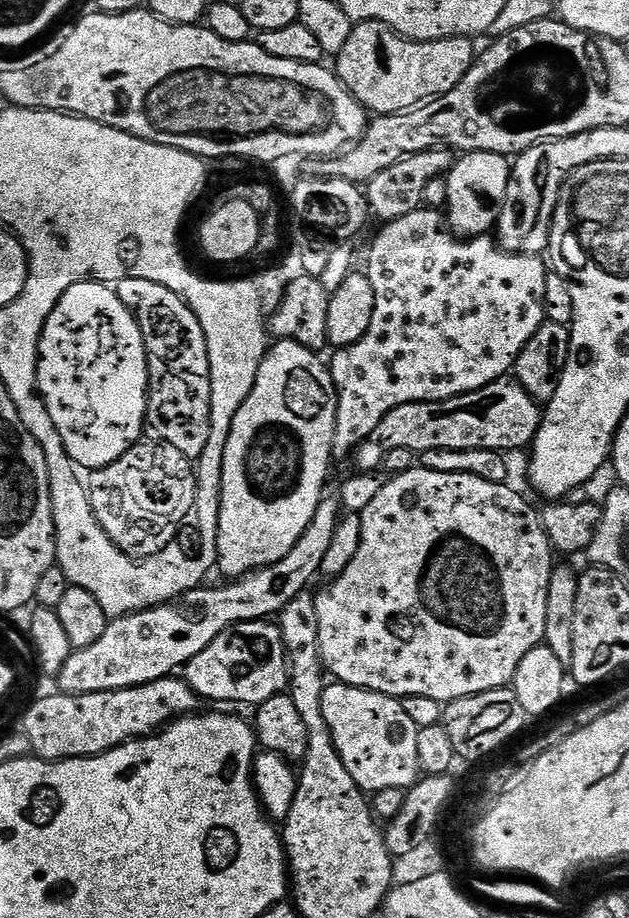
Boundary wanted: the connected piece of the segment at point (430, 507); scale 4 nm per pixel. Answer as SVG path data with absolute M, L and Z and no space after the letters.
M413 466L409 472L387 481L378 496L359 513L362 542L358 542L358 554L350 566L321 595L317 595L318 646L321 662L329 677L337 676L341 685L377 692L383 696L403 698L434 698L442 706L454 700L470 698L474 694L489 692L495 688L506 688L516 676L516 667L530 650L544 644L546 634L546 590L550 586L550 574L554 567L554 549L544 532L542 516L535 512L507 483L486 482L474 474L450 474Z

